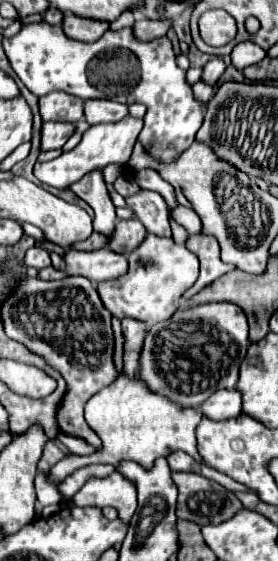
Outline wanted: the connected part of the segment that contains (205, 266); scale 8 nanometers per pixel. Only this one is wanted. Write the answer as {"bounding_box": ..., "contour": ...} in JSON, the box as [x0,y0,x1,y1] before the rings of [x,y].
{"bounding_box":[184,235,232,299],"contour":[[[190,235],[186,241],[186,247],[200,259],[200,277],[198,281],[184,293],[184,299],[194,297],[200,289],[204,289],[206,285],[210,285],[212,281],[216,281],[218,277],[222,277],[224,273],[232,271],[232,265],[226,265],[220,261],[220,245],[214,237],[210,235]]]}

